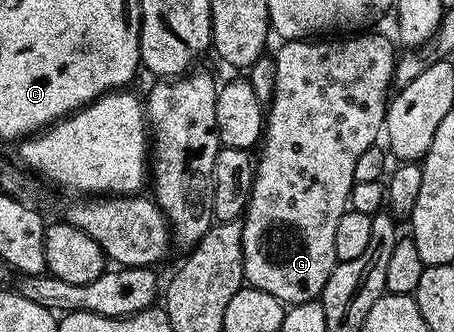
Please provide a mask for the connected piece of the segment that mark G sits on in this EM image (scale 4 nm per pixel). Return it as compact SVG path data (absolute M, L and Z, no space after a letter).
M355 33L350 37L323 37L318 41L306 39L289 39L280 42L279 52L273 55L275 60L275 88L271 101L265 111L265 126L261 146L257 151L255 163L255 180L251 186L251 196L247 202L247 210L242 216L243 221L243 277L250 286L261 289L265 293L273 293L284 305L304 303L310 299L318 300L325 289L325 281L333 273L337 262L333 249L333 236L337 234L337 221L348 211L351 201L351 190L356 183L353 172L357 161L365 149L376 146L380 142L387 122L387 105L393 91L395 77L396 44L383 35L367 35L371 33Z

